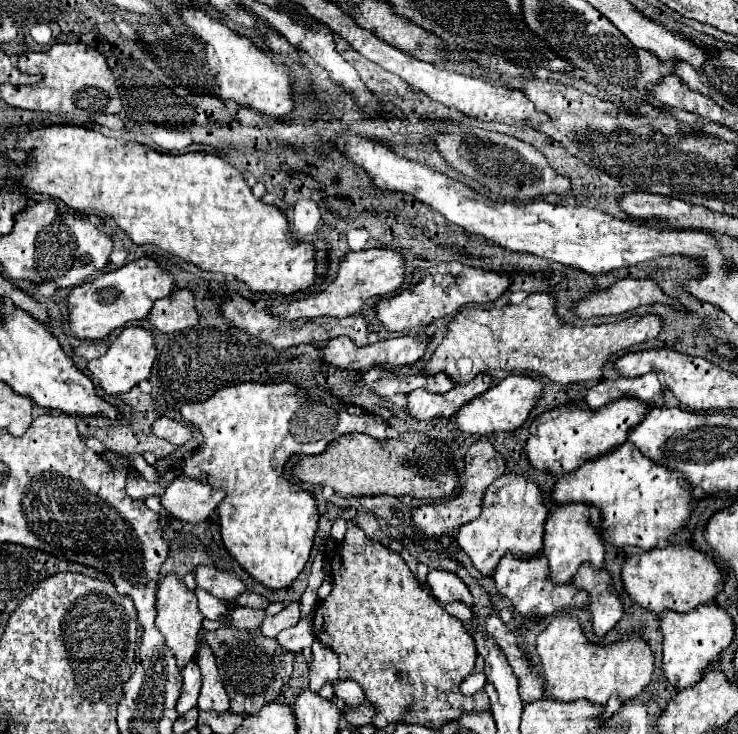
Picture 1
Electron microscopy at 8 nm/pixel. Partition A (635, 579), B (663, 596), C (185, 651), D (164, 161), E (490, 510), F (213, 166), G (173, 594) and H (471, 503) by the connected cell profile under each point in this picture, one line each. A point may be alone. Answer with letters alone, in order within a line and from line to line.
A B
C G
D F
E
H

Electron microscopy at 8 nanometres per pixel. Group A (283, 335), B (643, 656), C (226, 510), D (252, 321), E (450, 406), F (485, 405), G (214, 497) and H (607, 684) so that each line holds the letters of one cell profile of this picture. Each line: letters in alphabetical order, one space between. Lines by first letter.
A D
B H
C
E
F
G

